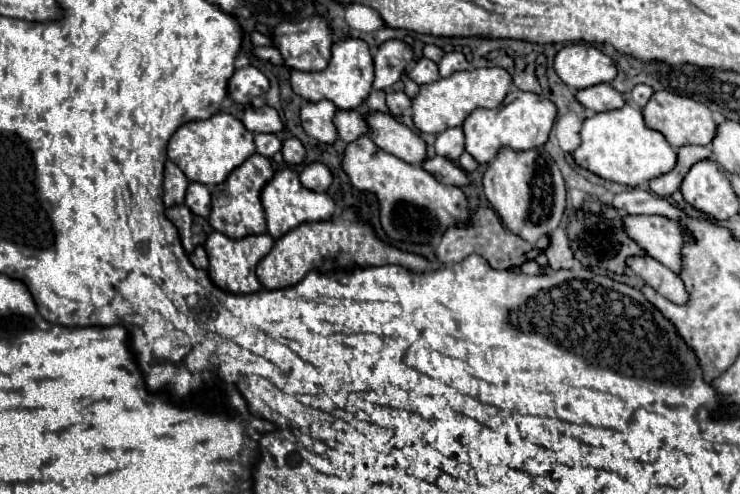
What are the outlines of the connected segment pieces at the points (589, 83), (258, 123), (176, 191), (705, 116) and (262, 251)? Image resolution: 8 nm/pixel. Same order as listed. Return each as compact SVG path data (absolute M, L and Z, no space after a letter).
M567 45L555 57L555 71L569 89L587 89L599 83L611 83L617 67L611 57L593 45Z
M247 107L245 115L243 115L243 125L253 133L273 133L273 135L277 135L277 133L283 131L281 117L273 107L261 107L261 109Z
M173 161L165 163L163 175L163 203L165 207L181 205L185 201L185 191L189 185L187 177Z
M667 91L653 93L649 103L643 107L643 117L645 117L647 125L661 131L673 147L709 145L717 133L717 123L713 119L711 111L707 109L707 105L691 101L689 97L679 97L679 95L667 93Z
M213 231L205 243L205 251L209 257L209 277L215 287L227 293L257 293L261 289L261 283L255 275L255 267L271 251L271 245L271 235L249 235L243 239L229 239L223 233Z

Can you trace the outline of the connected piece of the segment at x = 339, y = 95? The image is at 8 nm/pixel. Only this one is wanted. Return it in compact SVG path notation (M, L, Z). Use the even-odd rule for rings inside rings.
M347 39L347 41L335 43L331 63L325 71L317 71L317 73L291 71L291 85L299 97L311 103L327 99L335 103L337 109L343 109L343 111L361 107L371 91L371 83L373 83L373 59L367 43L361 39Z

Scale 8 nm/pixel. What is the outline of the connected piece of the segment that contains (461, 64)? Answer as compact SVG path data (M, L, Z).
M445 53L443 59L439 61L439 75L441 77L449 77L451 73L457 73L457 71L465 71L469 69L469 63L465 59L463 53Z

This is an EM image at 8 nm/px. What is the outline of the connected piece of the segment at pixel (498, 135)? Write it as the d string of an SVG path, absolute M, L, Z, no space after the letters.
M513 91L497 109L475 109L463 123L465 133L465 151L471 153L471 157L479 165L487 165L495 159L499 149L509 147L515 151L527 151L543 147L549 139L549 131L553 127L553 121L557 117L557 107L535 93L525 91Z

